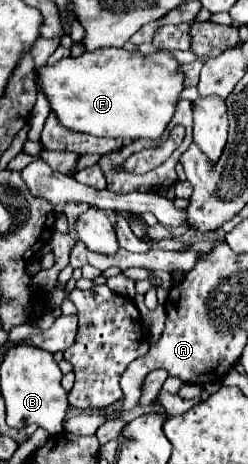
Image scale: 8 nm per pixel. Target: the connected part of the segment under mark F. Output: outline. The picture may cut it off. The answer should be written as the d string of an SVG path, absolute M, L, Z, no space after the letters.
M102 48L94 52L84 52L74 58L68 56L54 66L36 68L36 90L40 90L48 102L50 110L56 114L58 122L74 132L86 132L92 136L108 136L108 138L128 138L128 140L160 140L166 130L170 118L174 116L178 94L184 88L182 72L178 70L178 62L170 52L156 52L144 56L142 52L126 52L122 48Z

